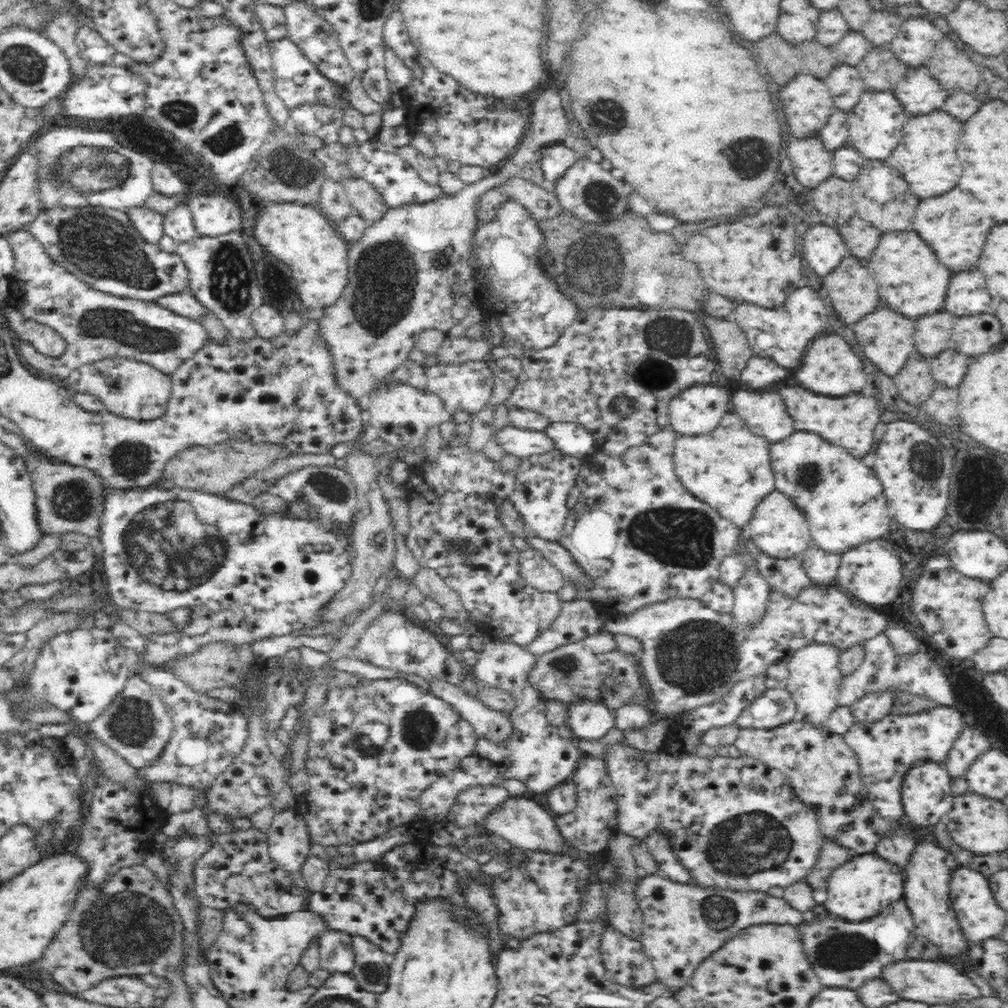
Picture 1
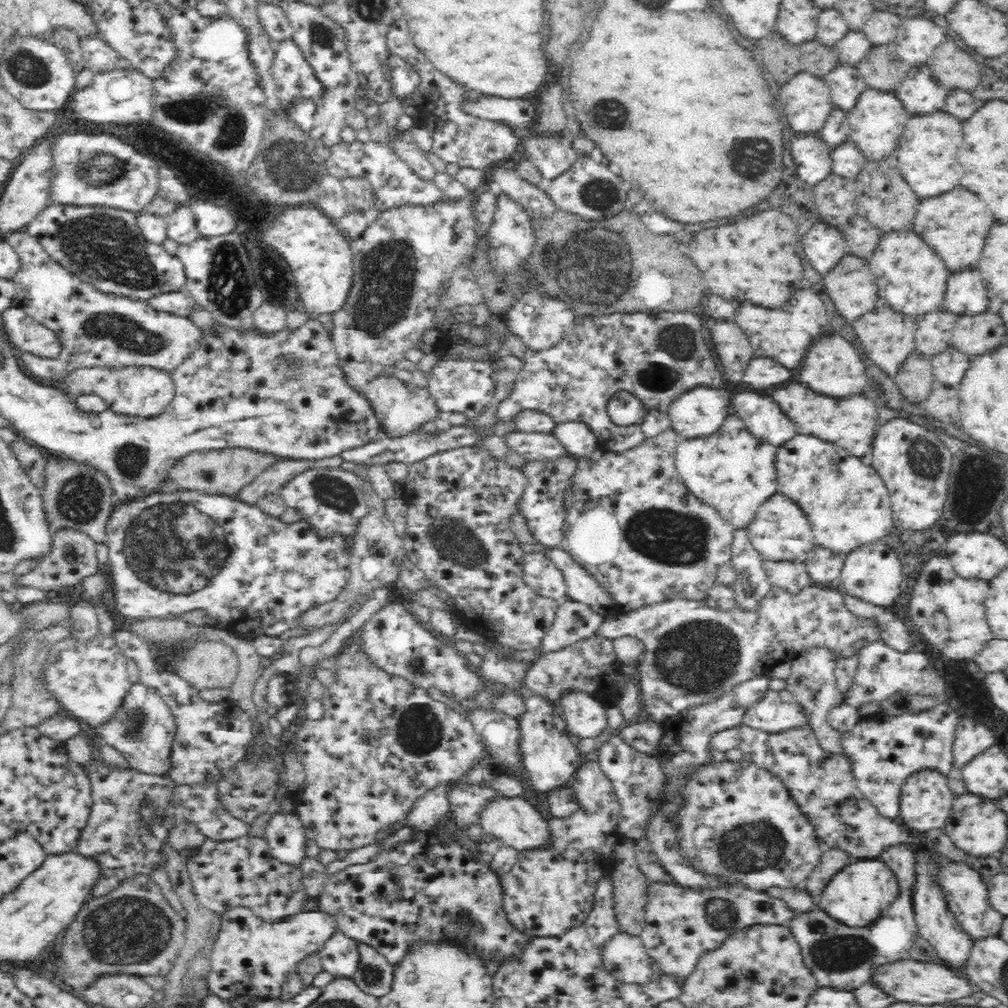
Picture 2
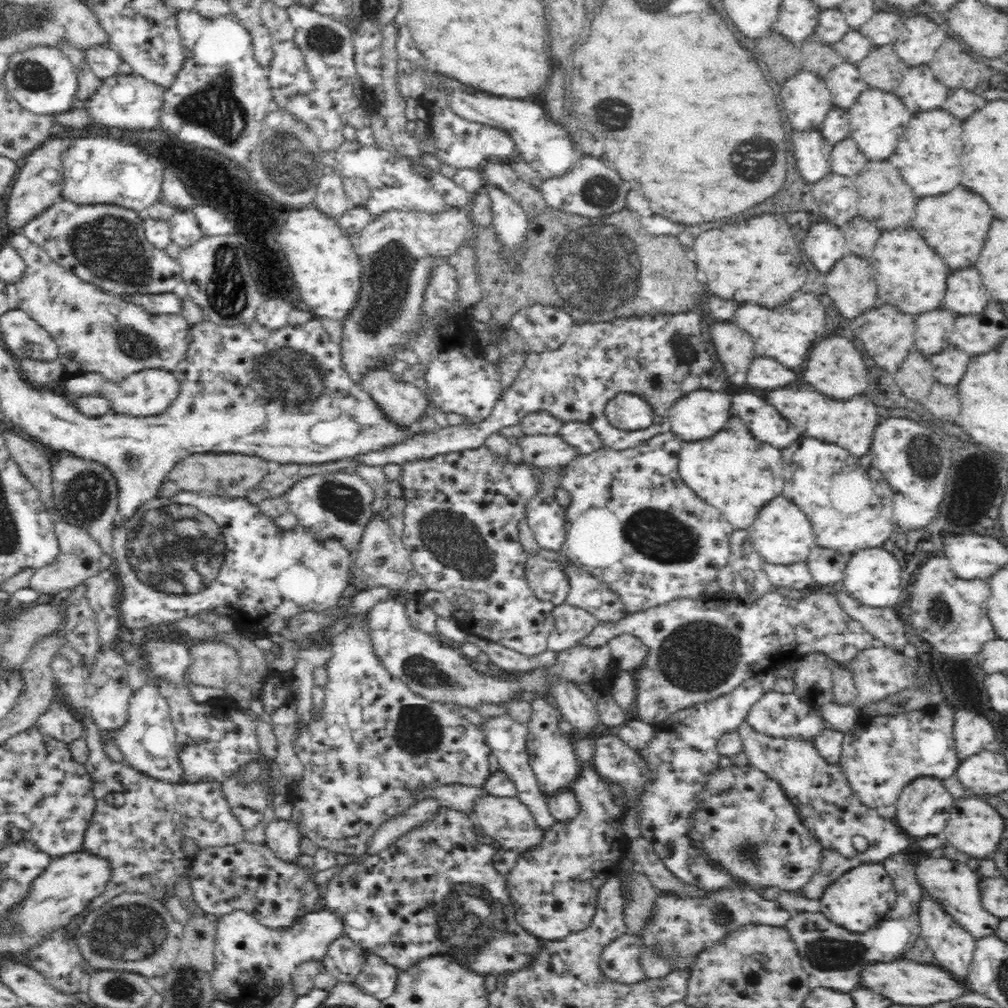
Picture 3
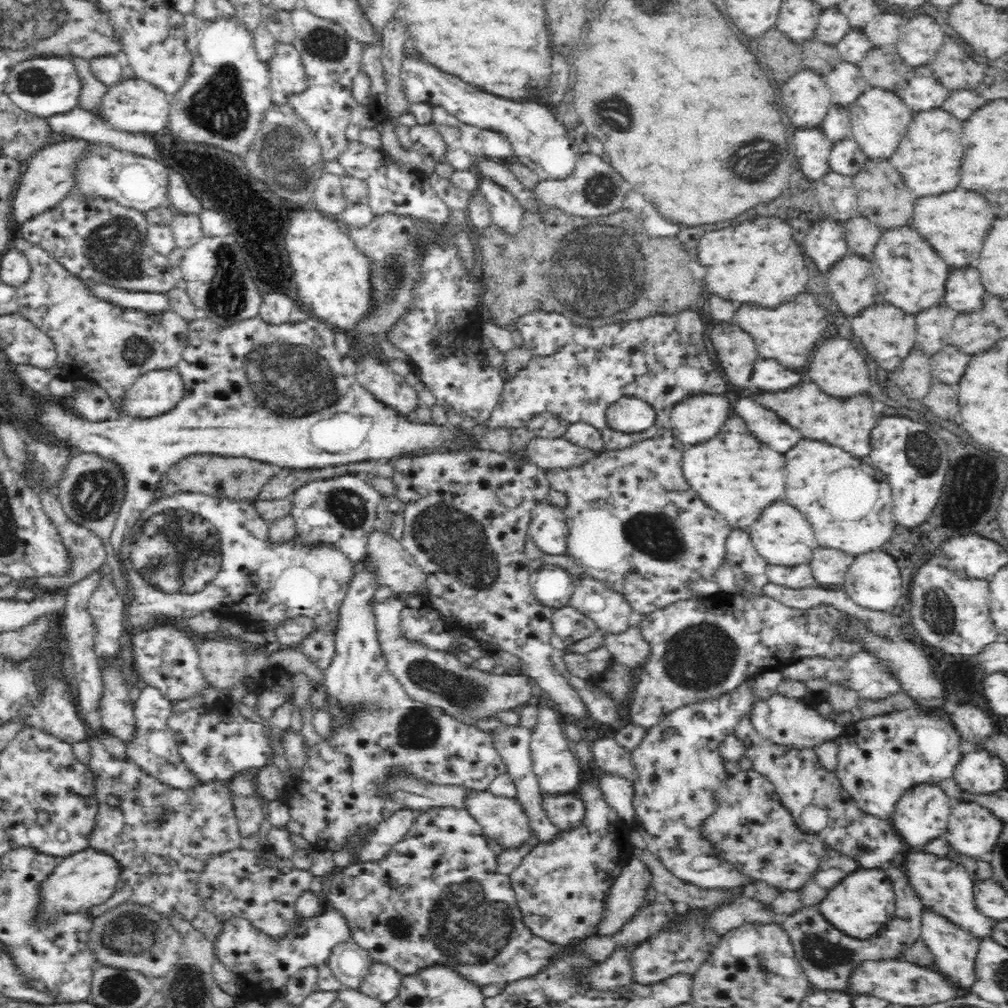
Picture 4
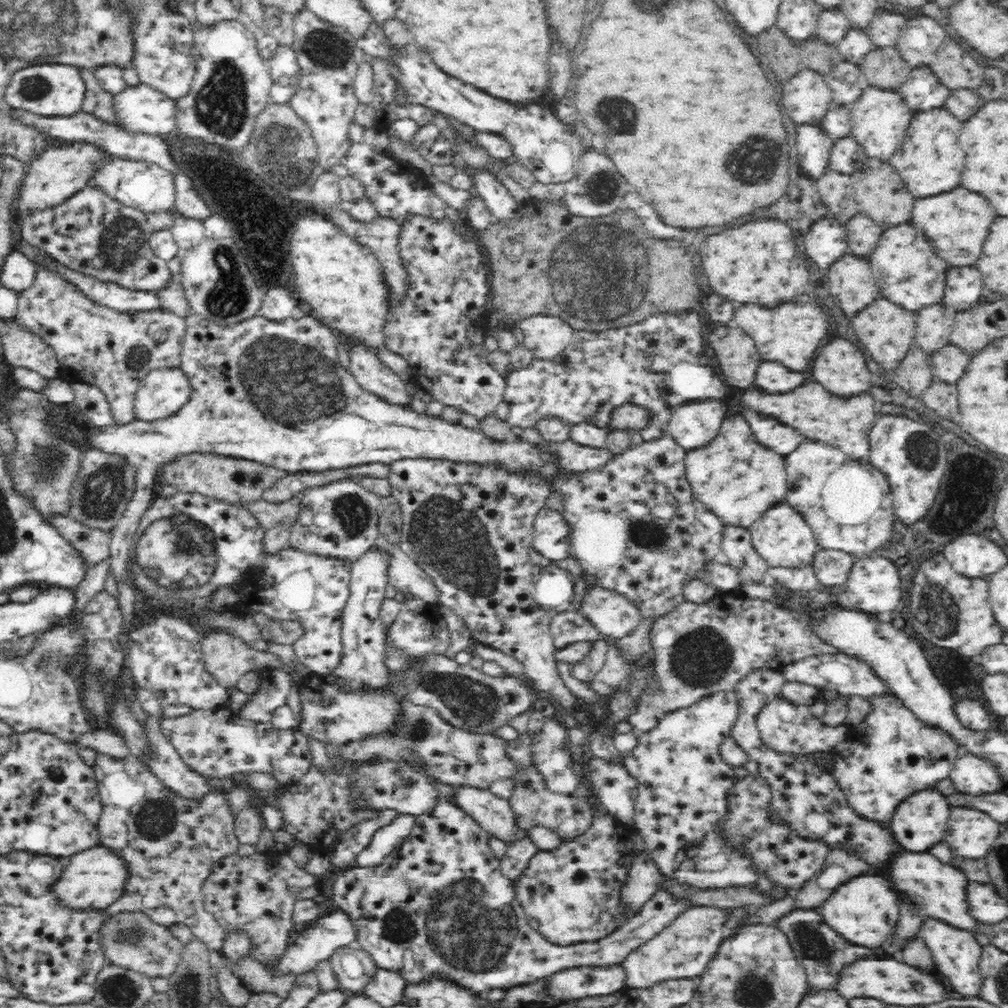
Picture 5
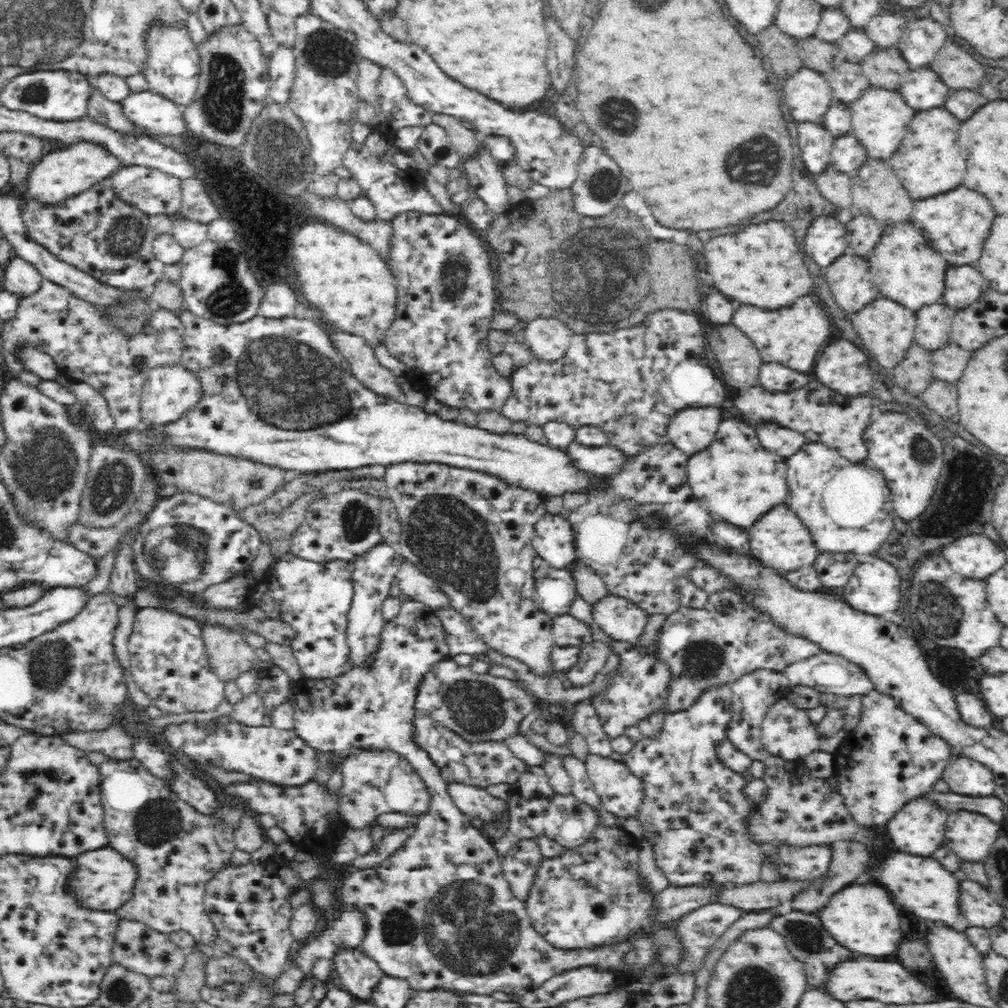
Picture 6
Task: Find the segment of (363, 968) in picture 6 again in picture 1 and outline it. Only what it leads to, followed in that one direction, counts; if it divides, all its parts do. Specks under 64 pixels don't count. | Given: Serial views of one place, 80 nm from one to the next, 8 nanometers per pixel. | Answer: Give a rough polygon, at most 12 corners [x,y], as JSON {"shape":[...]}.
{"shape":[[328,929],[319,940],[320,968],[351,972],[351,936]]}

